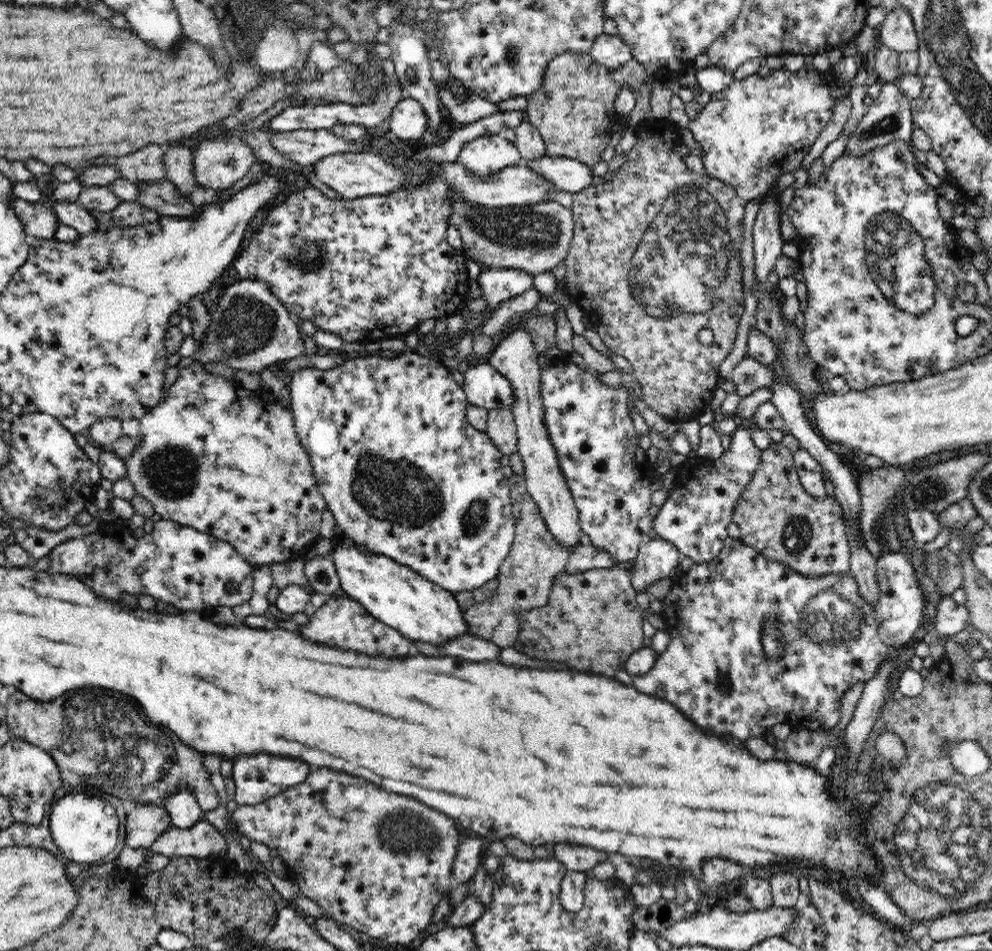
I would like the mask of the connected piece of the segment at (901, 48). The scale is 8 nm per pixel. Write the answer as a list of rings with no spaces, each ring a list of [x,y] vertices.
[[[898,5],[885,17],[879,28],[878,38],[882,46],[898,53],[916,51],[918,37],[912,15],[908,9]]]

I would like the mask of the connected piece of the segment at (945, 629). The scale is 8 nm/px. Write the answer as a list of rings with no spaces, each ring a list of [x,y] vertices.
[[[943,597],[936,606],[933,632],[945,638],[962,632],[969,622],[969,612],[964,604],[957,604],[951,597]]]

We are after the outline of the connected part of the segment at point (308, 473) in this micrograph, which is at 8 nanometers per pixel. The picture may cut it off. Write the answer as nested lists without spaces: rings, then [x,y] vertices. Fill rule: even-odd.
[[[185,363],[180,366],[180,376],[170,386],[168,396],[139,418],[139,443],[124,462],[136,494],[152,503],[162,519],[229,542],[254,566],[303,560],[315,538],[319,538],[327,504],[318,490],[308,453],[297,437],[292,409],[280,408],[282,404],[276,400],[276,404],[270,404],[270,410],[264,408],[260,412],[258,420],[244,418],[232,380],[214,374],[192,404],[190,396],[194,398],[194,392],[186,384],[188,376],[183,374],[184,369]]]

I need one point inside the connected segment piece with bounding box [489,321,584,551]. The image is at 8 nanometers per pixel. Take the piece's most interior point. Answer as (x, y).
(515, 357)

